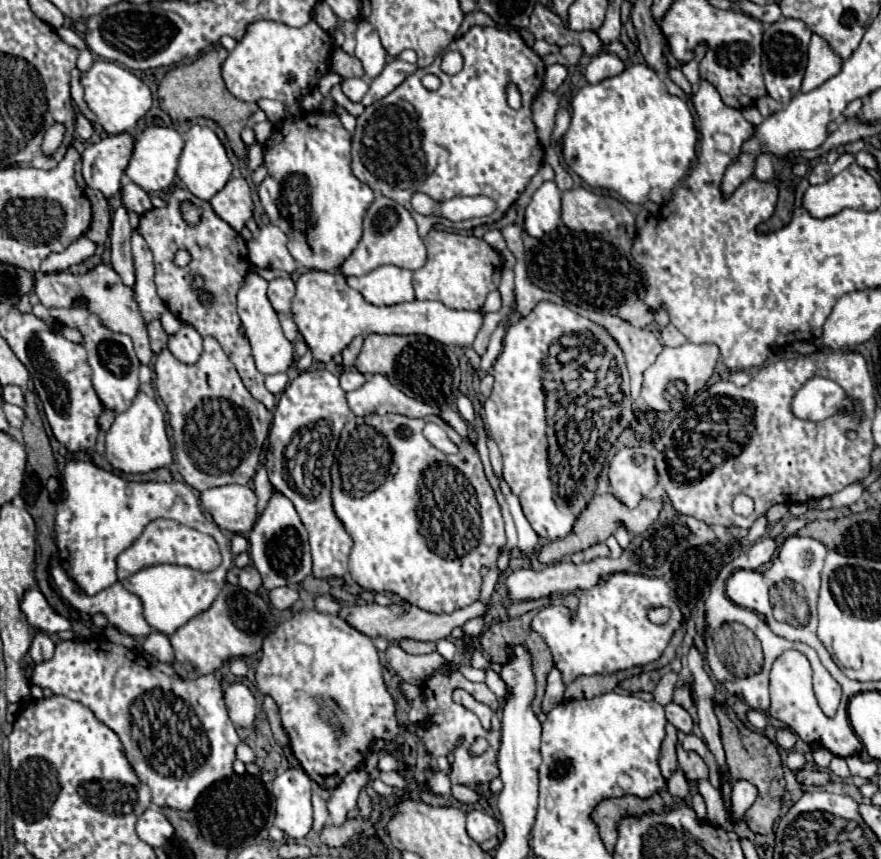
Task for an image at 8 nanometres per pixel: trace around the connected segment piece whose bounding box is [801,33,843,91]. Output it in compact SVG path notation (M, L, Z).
M813 33L809 43L809 63L801 91L811 91L821 83L825 83L831 75L835 75L835 71L839 71L841 63L843 63L841 57L831 49L831 45L823 37Z

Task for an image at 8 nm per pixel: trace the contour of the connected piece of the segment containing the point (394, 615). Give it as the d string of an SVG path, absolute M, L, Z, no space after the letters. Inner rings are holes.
M367 603L367 605L343 605L339 611L339 617L345 619L353 629L357 629L359 633L367 635L367 637L383 637L387 641L401 641L401 639L413 639L413 641L439 641L449 637L451 629L455 627L463 627L465 621L469 621L471 617L483 615L487 611L487 607L483 603L473 603L465 609L459 609L455 613L449 615L433 615L427 613L415 605L409 603L397 603L397 605L377 605L377 603Z

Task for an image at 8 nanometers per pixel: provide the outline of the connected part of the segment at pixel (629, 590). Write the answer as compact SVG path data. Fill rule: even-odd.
M633 573L609 575L593 589L581 591L575 615L565 605L559 605L559 611L555 605L539 609L533 615L531 627L539 631L549 645L555 667L561 671L565 685L581 675L609 675L621 669L629 669L635 665L643 667L651 661L657 661L667 647L667 635L671 641L671 635L683 621L672 583L663 581L661 577ZM659 605L671 609L669 625L653 625L647 619L647 609Z

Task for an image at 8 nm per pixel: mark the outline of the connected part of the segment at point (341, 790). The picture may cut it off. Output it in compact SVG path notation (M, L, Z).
M357 769L353 773L349 773L343 783L333 789L331 797L327 799L327 809L329 809L329 823L339 827L343 825L343 821L347 819L347 815L355 809L357 805L357 797L359 797L359 789L367 785L367 771L365 769Z

